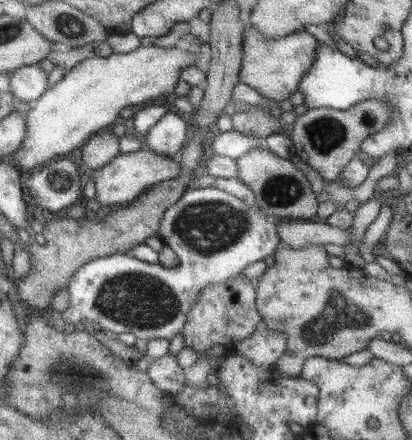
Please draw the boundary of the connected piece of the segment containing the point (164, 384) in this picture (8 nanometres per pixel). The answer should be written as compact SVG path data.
M166 353L162 357L151 359L147 374L158 389L171 395L180 393L184 387L185 371L177 363L176 354Z

